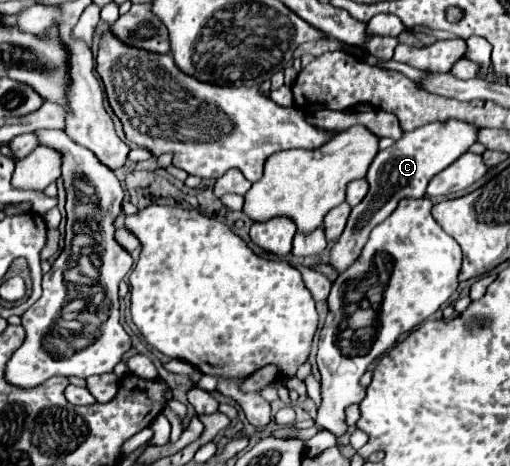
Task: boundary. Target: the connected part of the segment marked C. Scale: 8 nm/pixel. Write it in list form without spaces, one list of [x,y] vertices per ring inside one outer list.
[[[444,120],[444,122],[432,122],[416,128],[414,132],[406,132],[392,148],[380,150],[374,162],[370,164],[368,170],[368,184],[370,190],[366,198],[352,208],[346,230],[338,238],[338,242],[332,248],[332,266],[338,272],[344,272],[358,256],[360,250],[364,248],[370,232],[374,226],[378,226],[382,220],[386,220],[398,206],[400,200],[404,198],[422,198],[426,192],[428,182],[448,168],[452,162],[456,162],[468,148],[478,140],[478,130],[474,124],[462,122],[462,120]]]

